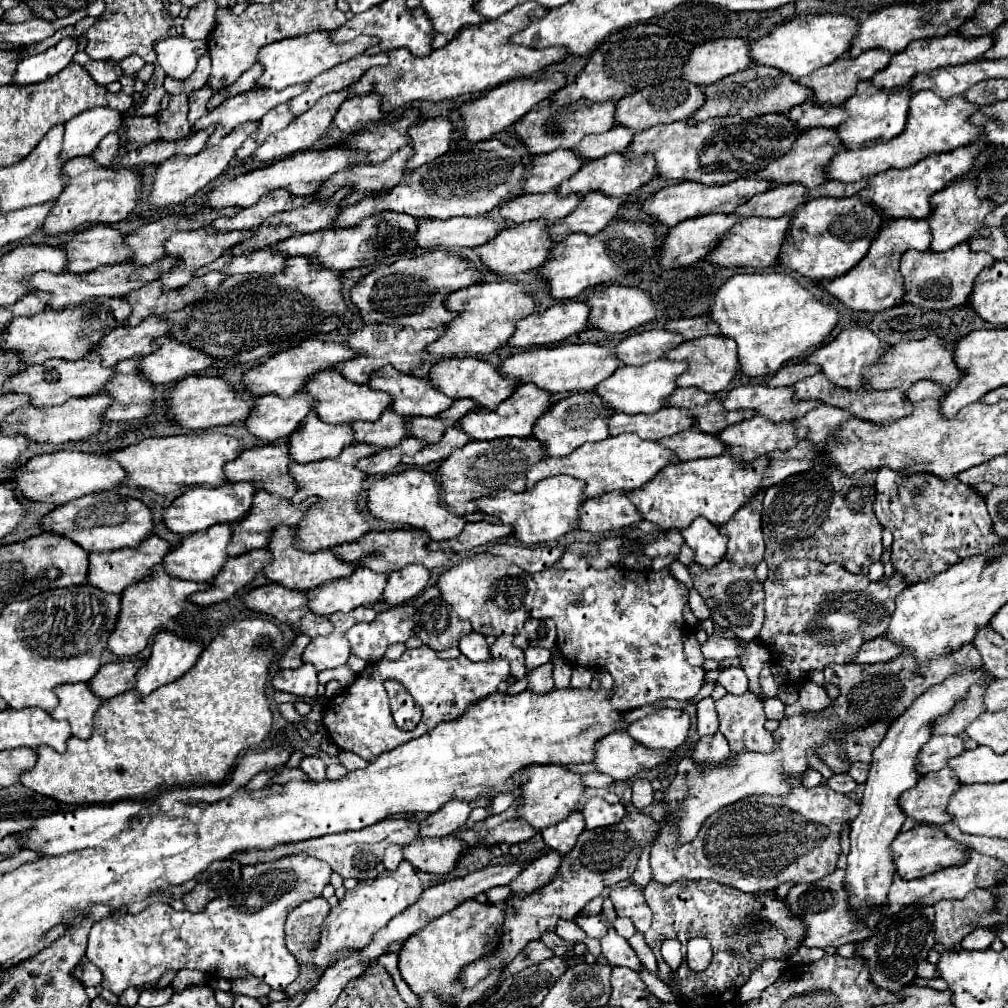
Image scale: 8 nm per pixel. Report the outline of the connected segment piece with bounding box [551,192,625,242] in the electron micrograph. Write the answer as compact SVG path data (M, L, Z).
M589 192L583 196L577 210L573 210L565 220L557 222L551 228L551 238L555 242L561 242L567 234L573 234L573 232L595 236L619 216L623 206L625 202L613 196L607 196L601 192Z

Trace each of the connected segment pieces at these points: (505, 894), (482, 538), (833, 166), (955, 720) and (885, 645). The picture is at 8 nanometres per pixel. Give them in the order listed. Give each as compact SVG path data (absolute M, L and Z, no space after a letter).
M497 886L487 892L487 898L489 898L489 902L501 902L501 900L507 900L511 894L513 892L509 886Z
M469 522L459 538L443 540L443 542L433 540L433 542L429 542L429 548L431 550L453 550L453 552L473 550L477 546L483 546L487 542L495 542L495 540L511 536L511 534L513 534L513 526L489 524L489 522Z
M915 92L909 104L909 118L903 134L899 134L889 142L875 142L855 150L841 148L839 154L833 158L833 162L829 164L827 178L841 180L841 182L857 182L861 178L871 178L875 174L881 174L889 168L909 168L931 154L951 152L959 146L973 144L983 134L983 126L969 122L969 118L977 112L977 108L979 106L965 100L965 96L953 96L943 100L933 92Z
M971 686L971 692L969 696L957 704L957 708L937 720L937 726L935 726L935 732L937 734L963 734L965 728L983 712L983 692L985 692L985 686Z
M875 638L865 642L859 652L855 654L855 658L851 658L851 662L857 664L877 664L877 662L889 662L889 658L895 658L901 654L901 646L895 646L891 642L885 642L885 638Z

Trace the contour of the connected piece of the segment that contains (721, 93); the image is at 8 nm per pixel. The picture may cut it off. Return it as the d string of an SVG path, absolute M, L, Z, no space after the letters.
M753 64L747 70L735 72L715 84L705 86L703 90L707 100L705 100L705 106L697 110L697 114L693 114L691 120L695 122L719 118L719 116L733 116L733 114L739 114L741 118L753 118L753 116L761 116L769 112L789 112L789 108L799 106L813 96L811 88L799 84L789 74L773 66L761 66L761 64Z

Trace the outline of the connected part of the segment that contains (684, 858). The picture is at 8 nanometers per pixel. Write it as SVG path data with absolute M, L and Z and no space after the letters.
M789 778L791 792L783 796L749 796L741 802L723 806L715 814L711 814L697 838L689 844L679 846L679 816L671 814L665 820L663 830L659 832L653 848L651 848L651 874L655 882L673 884L677 880L713 880L719 884L733 886L747 894L769 892L777 886L789 884L815 884L819 878L831 874L837 868L837 858L841 854L839 848L839 832L841 824L853 820L859 814L859 804L845 794L837 794L827 784L819 784L815 788L805 788L799 778Z

